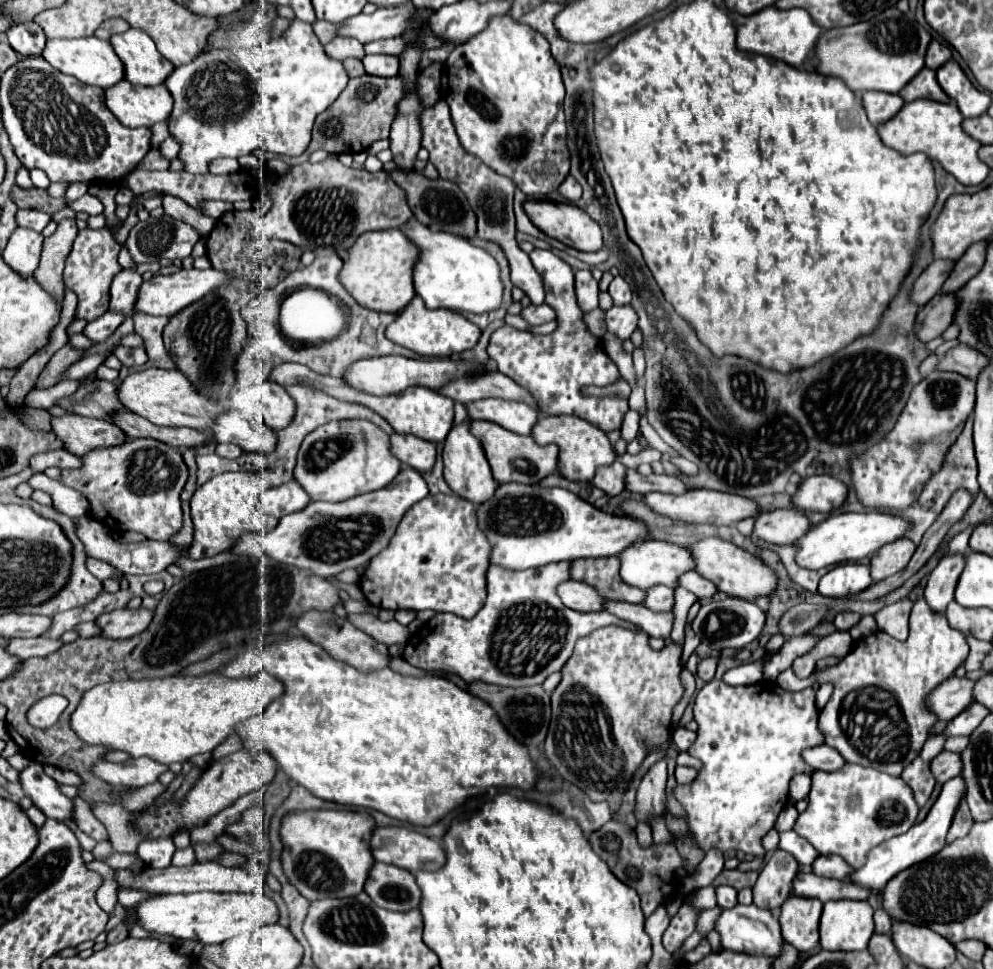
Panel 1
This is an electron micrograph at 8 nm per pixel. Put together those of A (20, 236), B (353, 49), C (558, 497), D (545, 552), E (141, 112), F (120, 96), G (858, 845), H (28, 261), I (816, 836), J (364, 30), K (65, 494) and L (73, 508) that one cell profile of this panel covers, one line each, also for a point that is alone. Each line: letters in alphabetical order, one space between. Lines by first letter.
A H
B
C D
E F
G I
J
K L

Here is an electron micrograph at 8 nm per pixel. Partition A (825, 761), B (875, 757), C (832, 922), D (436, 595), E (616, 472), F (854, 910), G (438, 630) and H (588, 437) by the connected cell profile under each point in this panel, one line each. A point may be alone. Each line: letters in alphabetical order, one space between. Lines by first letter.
A
B
C F
D
E
G
H

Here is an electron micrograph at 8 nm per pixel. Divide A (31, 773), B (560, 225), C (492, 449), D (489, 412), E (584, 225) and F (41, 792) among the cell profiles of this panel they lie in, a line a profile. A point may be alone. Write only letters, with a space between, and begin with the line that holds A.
A F
B E
C
D

